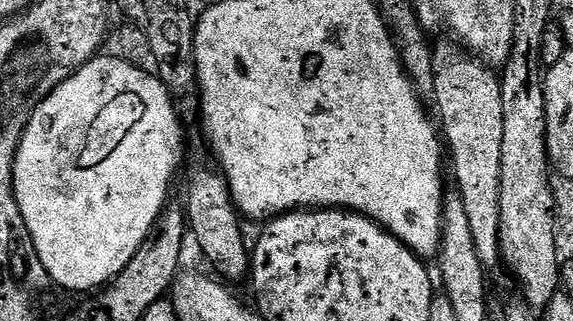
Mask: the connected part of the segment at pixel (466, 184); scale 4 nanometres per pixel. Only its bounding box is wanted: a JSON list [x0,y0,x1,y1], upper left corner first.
[433,40,504,267]

